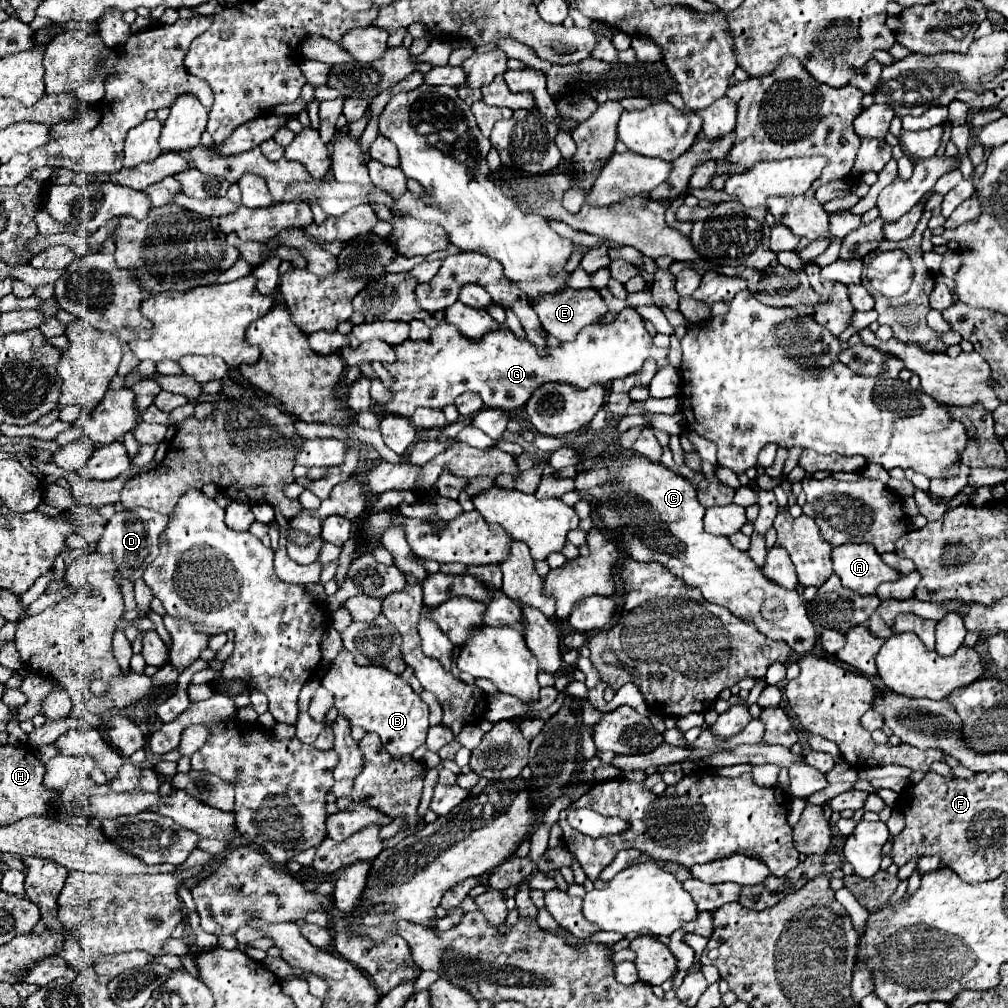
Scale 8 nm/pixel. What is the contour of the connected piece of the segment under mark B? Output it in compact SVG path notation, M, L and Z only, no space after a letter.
M343 649L333 661L327 675L323 675L321 685L335 695L335 709L339 711L339 715L347 717L351 725L359 725L365 731L377 733L383 741L383 747L393 757L411 755L425 743L429 729L429 707L399 675L389 673L379 665L355 665L351 653Z

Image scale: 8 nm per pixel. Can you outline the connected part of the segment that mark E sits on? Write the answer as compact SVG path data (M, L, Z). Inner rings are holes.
M571 287L561 289L559 293L541 295L535 301L531 301L531 307L539 315L539 321L541 321L543 329L547 333L551 333L553 337L557 337L559 341L571 341L571 339L575 339L575 335L579 333L579 329L583 329L585 325L589 325L591 321L595 321L599 315L607 313L605 303L603 303L601 295L595 293L595 289L571 289Z

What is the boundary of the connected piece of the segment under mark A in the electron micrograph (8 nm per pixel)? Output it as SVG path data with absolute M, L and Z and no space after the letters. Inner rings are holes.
M839 545L833 549L831 559L833 571L839 575L843 587L853 589L855 593L875 595L881 583L901 579L899 571L881 561L873 545Z

